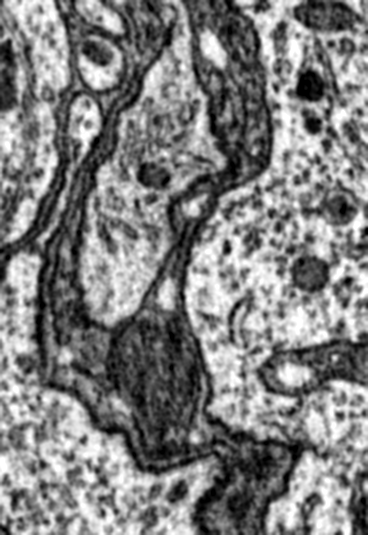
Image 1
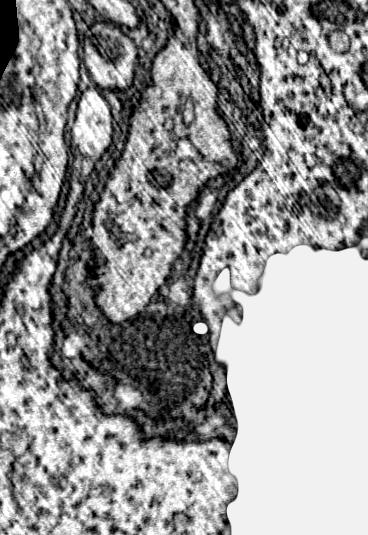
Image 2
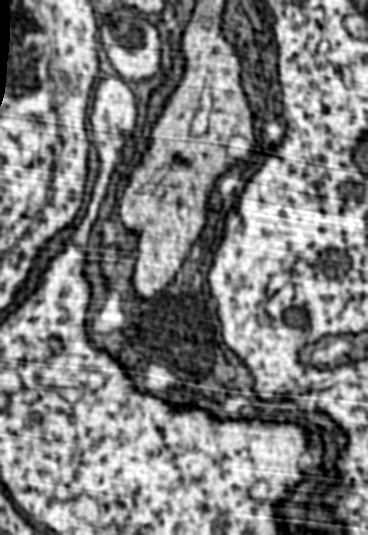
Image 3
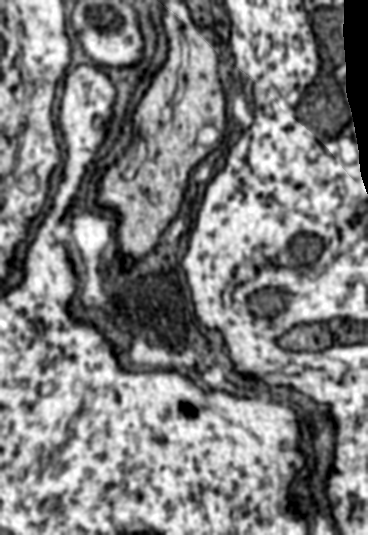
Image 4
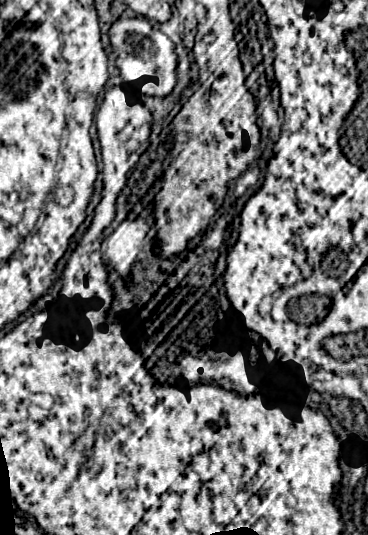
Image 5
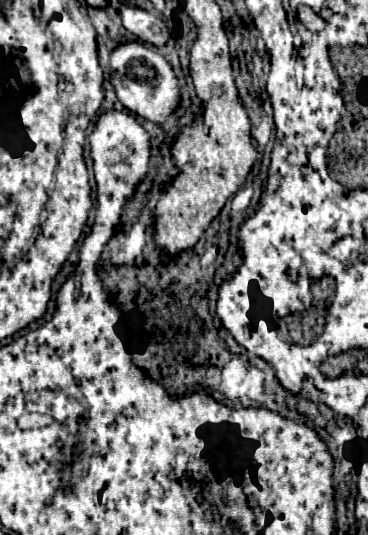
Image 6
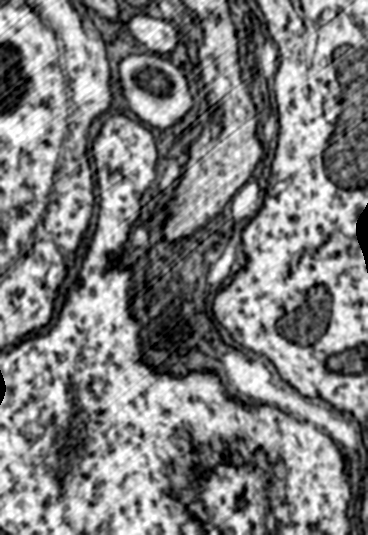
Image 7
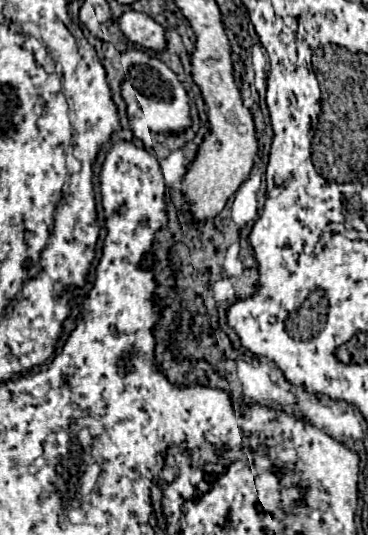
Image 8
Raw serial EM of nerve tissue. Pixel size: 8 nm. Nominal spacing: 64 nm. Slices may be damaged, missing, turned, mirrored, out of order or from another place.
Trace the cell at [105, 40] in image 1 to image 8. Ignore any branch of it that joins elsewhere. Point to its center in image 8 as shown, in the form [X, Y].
[149, 93]

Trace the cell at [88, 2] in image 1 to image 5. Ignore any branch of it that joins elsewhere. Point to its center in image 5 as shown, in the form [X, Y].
[147, 4]

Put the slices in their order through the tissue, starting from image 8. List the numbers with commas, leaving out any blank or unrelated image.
8, 7, 6, 5, 4, 3, 2, 1

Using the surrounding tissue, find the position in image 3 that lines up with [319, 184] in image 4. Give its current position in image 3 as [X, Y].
[351, 206]

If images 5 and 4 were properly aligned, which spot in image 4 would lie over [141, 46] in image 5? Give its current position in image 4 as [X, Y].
[115, 24]

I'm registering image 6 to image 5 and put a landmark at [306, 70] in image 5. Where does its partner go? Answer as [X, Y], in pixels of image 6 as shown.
[296, 90]

